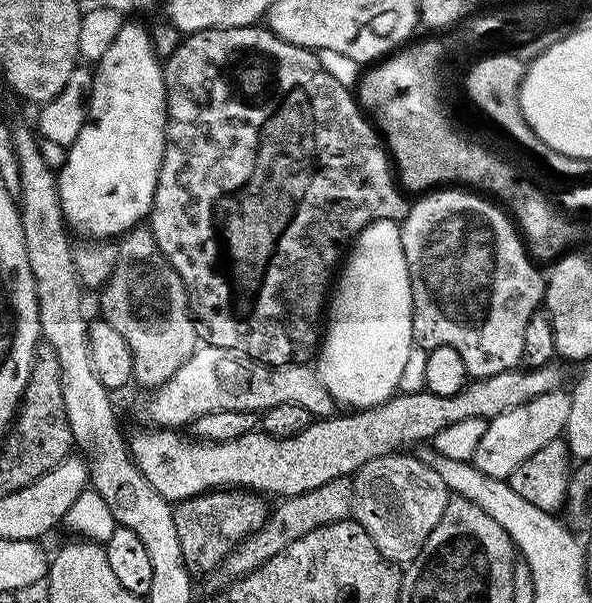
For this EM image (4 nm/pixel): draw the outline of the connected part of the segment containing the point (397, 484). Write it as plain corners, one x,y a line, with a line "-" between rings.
392,453
390,456
378,456
376,459
370,459
370,462
364,463
356,474
353,474
351,483
353,491
351,518
357,521
362,529
368,533
370,539
374,541
375,547
378,548
379,553
395,565
408,564
418,555
418,551
421,550
422,543
426,541
430,535
430,531
438,525
438,520
440,520
442,515
445,514
445,509
448,506
448,502
452,495
451,490
449,490
446,487
446,483
443,482
442,475
438,475
438,473
432,469
431,465
424,462
423,458
420,458
419,456
412,457
410,456
410,453

